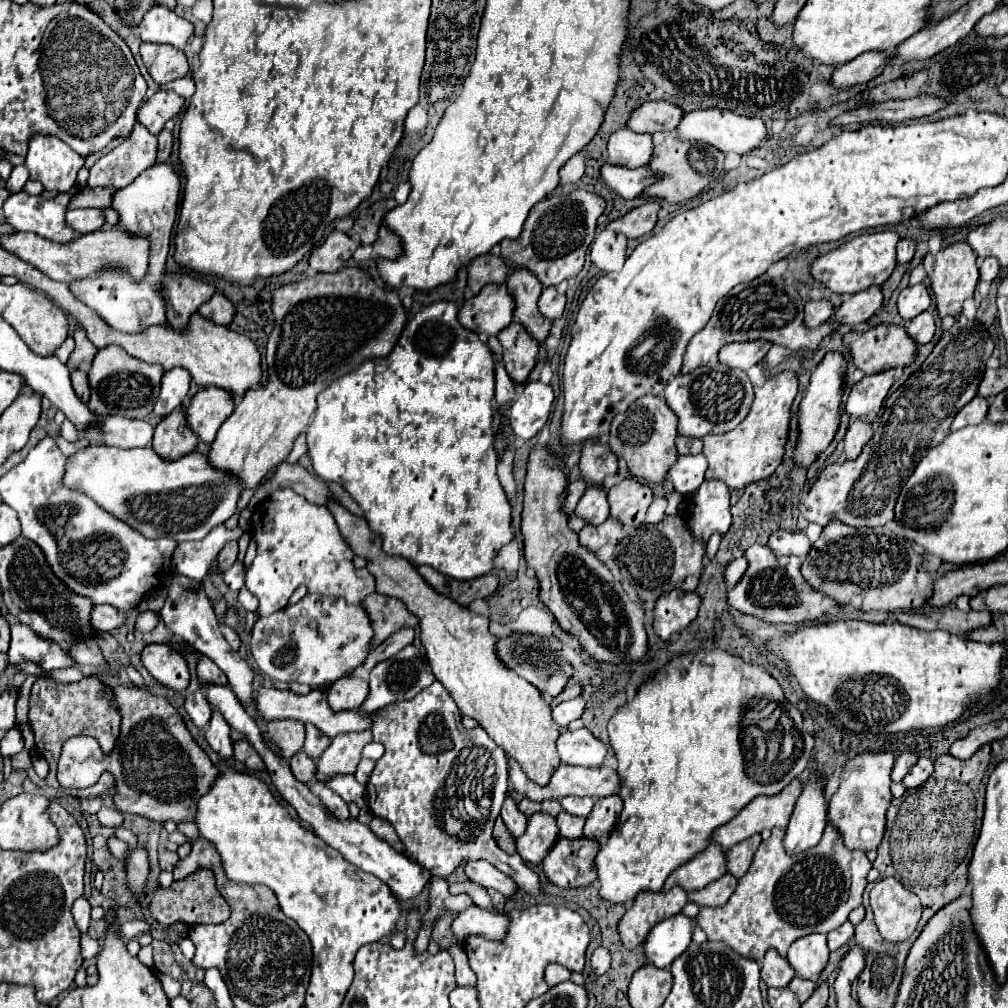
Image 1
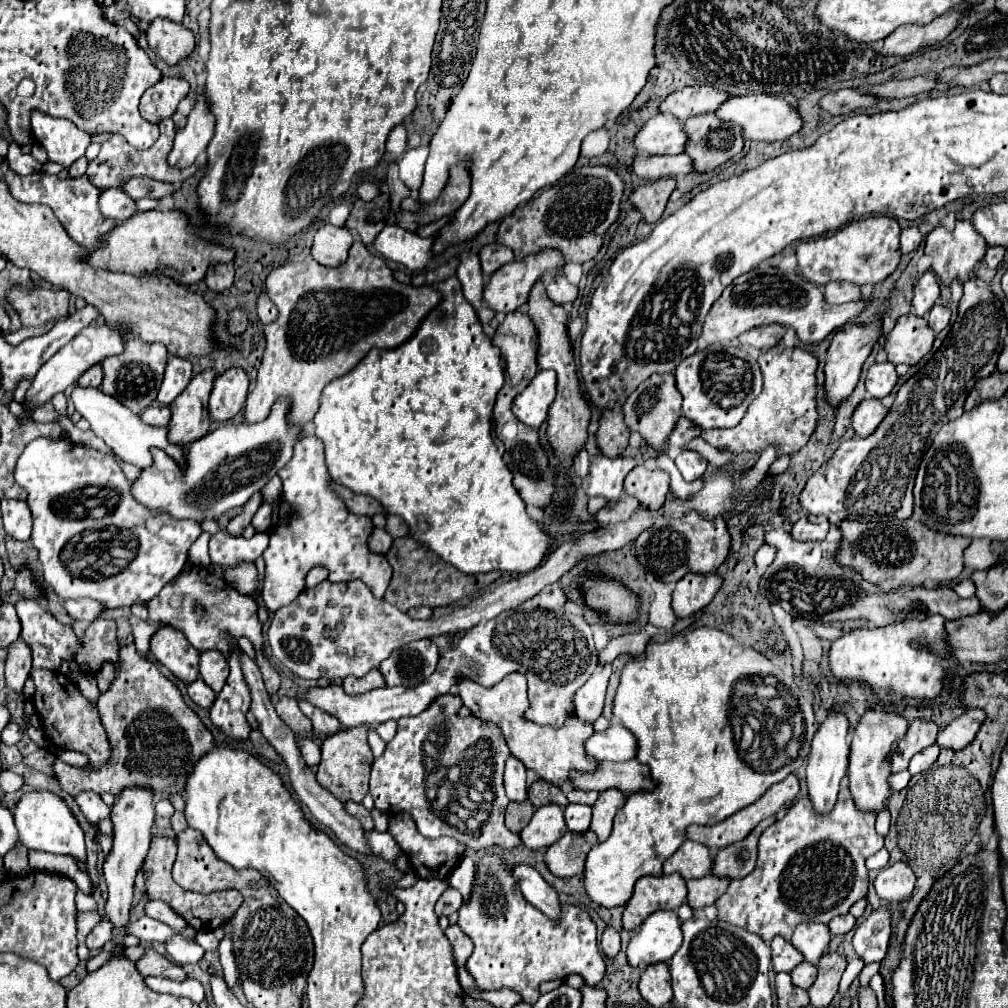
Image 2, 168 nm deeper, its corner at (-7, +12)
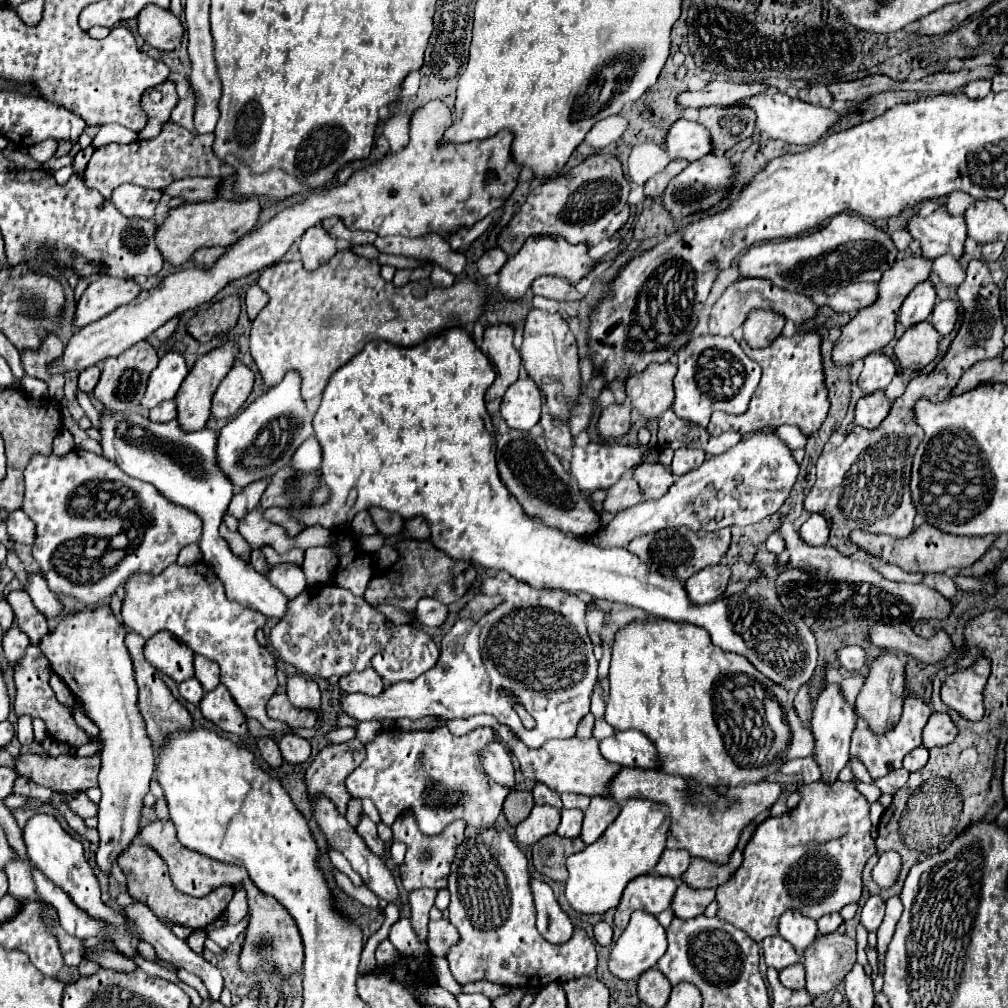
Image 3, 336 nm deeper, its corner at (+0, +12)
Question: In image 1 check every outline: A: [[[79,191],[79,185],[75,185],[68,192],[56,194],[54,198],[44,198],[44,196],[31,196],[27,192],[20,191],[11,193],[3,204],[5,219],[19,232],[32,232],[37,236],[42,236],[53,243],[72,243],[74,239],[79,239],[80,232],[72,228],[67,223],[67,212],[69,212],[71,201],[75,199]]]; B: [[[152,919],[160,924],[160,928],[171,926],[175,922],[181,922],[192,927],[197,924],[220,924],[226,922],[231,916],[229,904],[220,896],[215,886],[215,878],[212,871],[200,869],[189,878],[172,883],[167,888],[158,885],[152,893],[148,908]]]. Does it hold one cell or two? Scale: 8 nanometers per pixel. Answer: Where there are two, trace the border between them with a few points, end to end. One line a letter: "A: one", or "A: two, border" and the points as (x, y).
A: one
B: one

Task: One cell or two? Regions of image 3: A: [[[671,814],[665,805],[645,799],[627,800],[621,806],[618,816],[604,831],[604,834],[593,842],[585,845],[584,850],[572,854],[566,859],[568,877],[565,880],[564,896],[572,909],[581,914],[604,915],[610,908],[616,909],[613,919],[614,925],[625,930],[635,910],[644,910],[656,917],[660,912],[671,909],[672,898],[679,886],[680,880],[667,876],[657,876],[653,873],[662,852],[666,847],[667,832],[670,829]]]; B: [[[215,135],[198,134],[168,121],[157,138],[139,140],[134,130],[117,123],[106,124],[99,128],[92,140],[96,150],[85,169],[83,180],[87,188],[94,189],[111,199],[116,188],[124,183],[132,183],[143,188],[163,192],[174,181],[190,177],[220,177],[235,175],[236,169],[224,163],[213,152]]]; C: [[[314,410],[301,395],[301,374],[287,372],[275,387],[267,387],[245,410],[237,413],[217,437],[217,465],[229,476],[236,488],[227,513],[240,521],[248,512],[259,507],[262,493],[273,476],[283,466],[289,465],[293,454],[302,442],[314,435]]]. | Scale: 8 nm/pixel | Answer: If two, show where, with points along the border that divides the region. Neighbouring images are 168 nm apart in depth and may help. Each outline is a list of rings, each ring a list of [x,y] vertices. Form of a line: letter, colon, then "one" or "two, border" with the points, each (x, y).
A: two, border (651, 872), (634, 877), (625, 886), (615, 906), (616, 908)
B: two, border (137, 140), (127, 143), (107, 143), (96, 148)
C: two, border (268, 479), (257, 479), (236, 490)

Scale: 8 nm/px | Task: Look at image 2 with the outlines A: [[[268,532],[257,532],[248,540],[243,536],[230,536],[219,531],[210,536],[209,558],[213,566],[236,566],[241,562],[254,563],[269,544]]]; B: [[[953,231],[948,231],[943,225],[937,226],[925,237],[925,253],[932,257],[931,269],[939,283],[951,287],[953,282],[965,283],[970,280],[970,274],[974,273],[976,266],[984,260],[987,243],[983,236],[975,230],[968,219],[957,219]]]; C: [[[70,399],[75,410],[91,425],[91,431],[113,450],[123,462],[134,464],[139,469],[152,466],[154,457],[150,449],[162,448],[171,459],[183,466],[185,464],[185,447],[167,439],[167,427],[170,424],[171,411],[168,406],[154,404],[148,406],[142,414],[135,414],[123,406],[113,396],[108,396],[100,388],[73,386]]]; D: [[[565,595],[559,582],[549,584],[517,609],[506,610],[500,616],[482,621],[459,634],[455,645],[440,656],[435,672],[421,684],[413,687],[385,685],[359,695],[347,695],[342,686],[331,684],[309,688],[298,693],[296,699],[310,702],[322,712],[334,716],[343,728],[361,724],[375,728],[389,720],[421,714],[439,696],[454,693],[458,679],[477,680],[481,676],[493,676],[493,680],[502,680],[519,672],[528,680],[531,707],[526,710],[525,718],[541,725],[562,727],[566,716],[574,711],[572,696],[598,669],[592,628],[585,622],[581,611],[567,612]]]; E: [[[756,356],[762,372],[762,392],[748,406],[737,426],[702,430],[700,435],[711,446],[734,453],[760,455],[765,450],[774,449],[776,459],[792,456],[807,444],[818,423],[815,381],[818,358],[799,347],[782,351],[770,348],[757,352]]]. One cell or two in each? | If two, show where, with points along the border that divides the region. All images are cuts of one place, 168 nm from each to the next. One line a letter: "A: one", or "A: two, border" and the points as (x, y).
A: one
B: one
C: two, border (138, 415), (144, 423), (155, 427), (165, 427)
D: one
E: one

